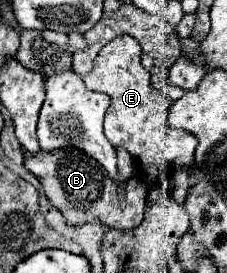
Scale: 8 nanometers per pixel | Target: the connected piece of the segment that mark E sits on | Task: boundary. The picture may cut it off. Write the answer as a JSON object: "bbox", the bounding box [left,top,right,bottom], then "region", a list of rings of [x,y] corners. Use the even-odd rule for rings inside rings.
{"bbox":[83,34,197,186],"region":[[[121,34],[107,42],[95,62],[91,72],[83,76],[83,84],[89,90],[103,92],[111,98],[111,106],[105,114],[105,136],[111,142],[115,150],[123,148],[131,154],[137,170],[145,170],[149,166],[157,166],[163,170],[165,176],[173,176],[177,170],[187,168],[189,182],[195,186],[195,170],[193,170],[193,152],[197,148],[197,140],[193,134],[187,134],[185,130],[175,130],[167,122],[167,110],[169,102],[159,98],[159,90],[151,86],[149,72],[141,66],[141,54],[135,38]]]}

